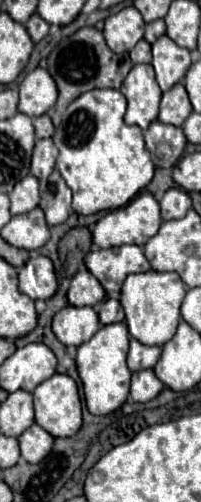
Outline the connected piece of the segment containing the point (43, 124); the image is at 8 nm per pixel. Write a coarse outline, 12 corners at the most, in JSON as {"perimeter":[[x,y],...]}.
{"perimeter":[[48,115],[34,119],[36,137],[52,137],[54,127]]}

